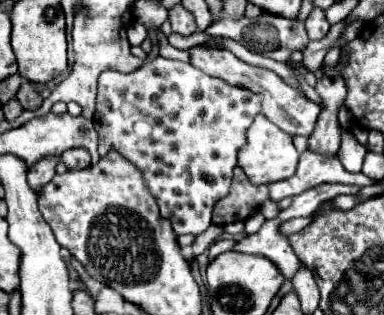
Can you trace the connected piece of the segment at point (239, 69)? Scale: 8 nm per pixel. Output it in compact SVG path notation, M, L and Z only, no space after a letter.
M195 45L195 47L191 47L189 49L189 55L191 55L191 65L195 69L199 69L199 71L203 71L207 75L213 75L213 77L221 77L227 83L233 83L233 85L239 85L239 87L247 87L251 91L261 93L263 95L261 113L271 123L275 123L279 129L287 131L289 135L305 135L305 137L311 135L311 131L315 127L315 121L317 121L317 115L319 115L319 105L317 103L309 103L307 97L303 97L297 89L289 87L273 71L247 65L245 61L237 59L231 51L217 49L217 47L207 47L207 45Z

